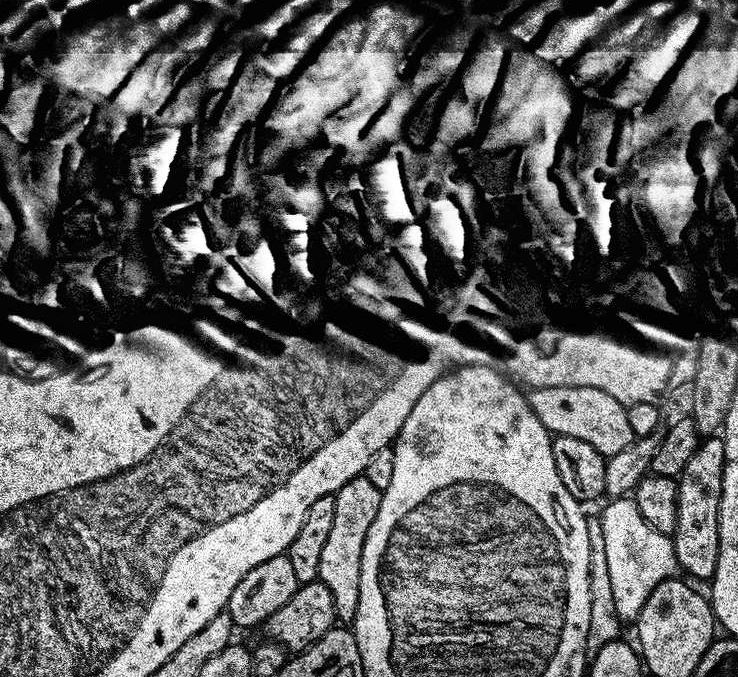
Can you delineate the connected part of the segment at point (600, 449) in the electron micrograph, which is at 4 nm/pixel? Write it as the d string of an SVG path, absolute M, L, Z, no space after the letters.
M554 386L553 388L534 388L527 393L528 405L546 426L546 430L555 436L578 438L587 445L594 446L598 454L605 458L626 450L634 439L630 430L628 409L618 398L610 398L606 390L594 386Z

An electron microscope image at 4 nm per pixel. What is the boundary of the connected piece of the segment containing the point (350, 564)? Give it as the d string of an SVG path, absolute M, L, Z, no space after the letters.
M361 474L355 476L353 480L348 480L346 486L339 488L334 495L336 497L334 523L330 535L326 538L326 547L322 549L318 579L326 585L334 598L337 621L352 622L356 619L356 607L358 606L362 546L366 542L366 534L378 514L382 489L374 486L374 482L370 482L370 478Z

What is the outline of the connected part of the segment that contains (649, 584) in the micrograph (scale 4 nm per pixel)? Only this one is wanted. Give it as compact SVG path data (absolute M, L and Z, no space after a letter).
M618 496L598 513L602 526L602 546L606 548L606 570L610 574L610 590L614 593L614 610L621 621L635 621L650 590L664 580L677 575L678 565L672 537L669 533L654 530L642 518L635 499Z

